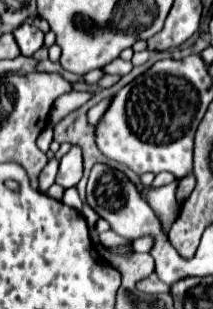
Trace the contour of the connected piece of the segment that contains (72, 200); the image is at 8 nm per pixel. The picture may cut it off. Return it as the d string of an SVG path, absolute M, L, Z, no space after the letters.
M72 187L72 189L67 189L64 191L62 202L78 211L81 211L83 207L83 202L79 196L78 191L76 191L76 187Z

